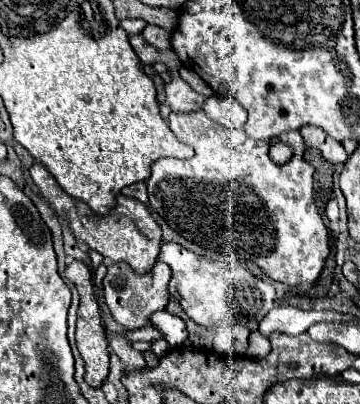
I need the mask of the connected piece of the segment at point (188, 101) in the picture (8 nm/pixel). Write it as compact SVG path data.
M168 70L171 81L165 85L165 97L167 97L167 105L171 107L171 111L177 113L189 113L189 111L197 111L201 109L205 97L195 93L181 77L179 73L172 73Z

